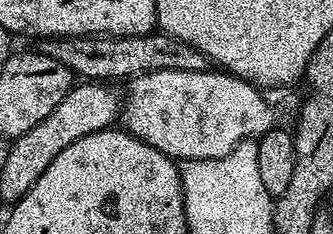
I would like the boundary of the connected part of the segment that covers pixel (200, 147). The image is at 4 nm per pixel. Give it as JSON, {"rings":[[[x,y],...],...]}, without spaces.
{"rings":[[[209,68],[202,71],[148,71],[129,79],[126,94],[124,90],[124,101],[122,103],[122,113],[120,115],[121,125],[126,133],[136,136],[140,140],[144,140],[144,144],[148,144],[152,148],[156,148],[160,152],[164,152],[169,158],[181,160],[182,162],[191,162],[192,160],[212,160],[213,158],[223,158],[228,156],[228,152],[232,152],[232,148],[236,148],[236,144],[247,140],[257,139],[259,136],[266,134],[272,129],[275,129],[274,110],[268,103],[262,99],[263,91],[259,87],[253,86],[250,82],[245,82],[243,78],[238,78],[236,75],[229,72],[223,72],[218,68]]]}

